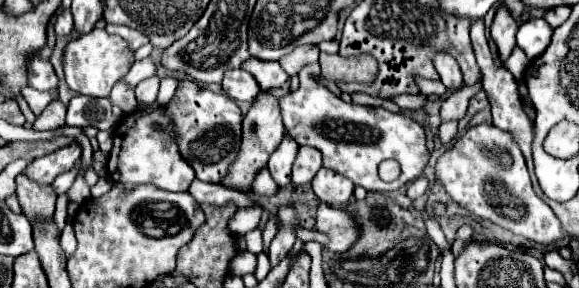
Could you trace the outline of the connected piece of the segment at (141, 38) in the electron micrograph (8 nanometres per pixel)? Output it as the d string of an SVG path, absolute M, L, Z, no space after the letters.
M108 23L108 25L106 25L106 31L108 31L108 33L116 33L116 35L120 35L122 39L126 39L128 45L130 45L134 51L136 51L138 47L142 47L142 45L149 43L148 36L141 31L136 31L136 29L130 29L130 27L126 27L126 25Z

